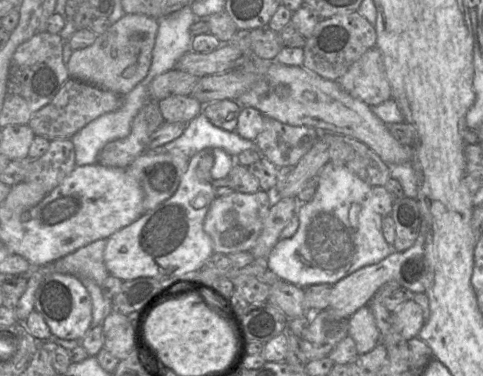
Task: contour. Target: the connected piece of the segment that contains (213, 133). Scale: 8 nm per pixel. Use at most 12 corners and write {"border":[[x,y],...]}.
{"border":[[203,114],[153,153],[194,156],[220,148],[236,157],[254,141],[214,126]]}

